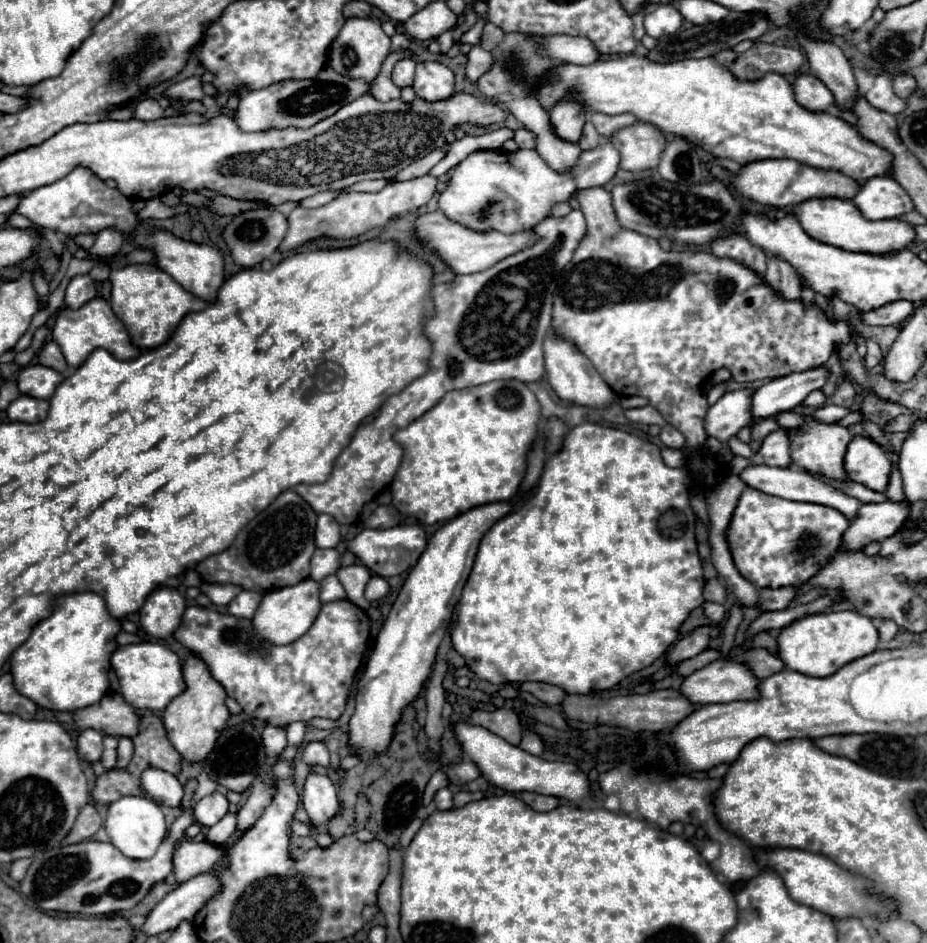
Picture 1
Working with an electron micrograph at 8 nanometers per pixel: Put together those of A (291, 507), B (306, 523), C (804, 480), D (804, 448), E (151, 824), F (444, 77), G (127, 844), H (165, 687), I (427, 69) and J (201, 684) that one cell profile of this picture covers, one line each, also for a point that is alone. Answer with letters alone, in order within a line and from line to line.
A B
C
D
E G
F I
H
J

